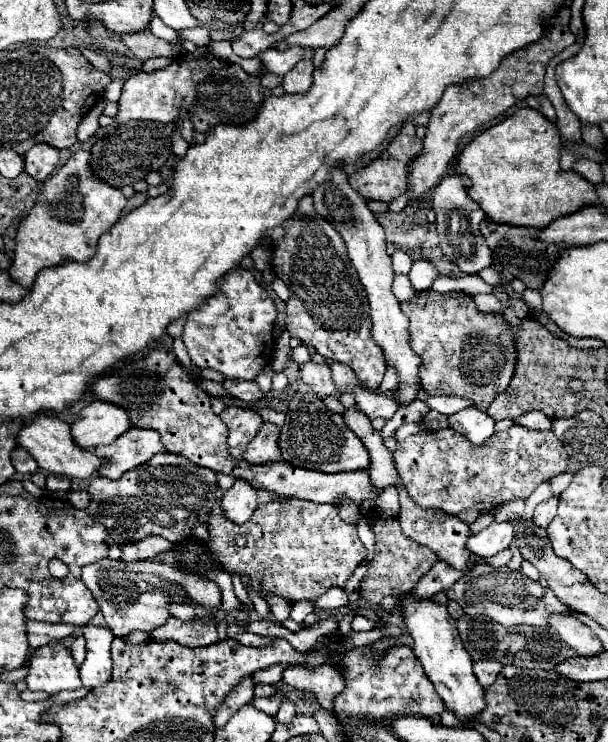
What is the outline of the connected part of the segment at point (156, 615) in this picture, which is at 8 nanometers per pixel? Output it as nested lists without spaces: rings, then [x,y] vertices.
[[[104,558],[96,564],[82,568],[82,580],[96,598],[100,612],[104,614],[106,626],[112,630],[116,638],[126,638],[134,630],[142,630],[150,634],[158,626],[164,626],[164,622],[172,616],[170,614],[170,596],[166,596],[158,586],[144,580],[140,572],[128,570],[124,562]]]

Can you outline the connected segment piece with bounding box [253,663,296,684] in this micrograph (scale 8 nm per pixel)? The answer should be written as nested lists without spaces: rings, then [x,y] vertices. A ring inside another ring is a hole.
[[[296,663],[275,664],[253,674],[255,683],[277,684],[282,679],[282,673],[288,667],[296,666]]]

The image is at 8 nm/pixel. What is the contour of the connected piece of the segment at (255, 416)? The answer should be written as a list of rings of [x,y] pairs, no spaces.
[[[226,406],[220,414],[222,422],[228,426],[228,446],[232,458],[240,460],[246,446],[252,442],[252,438],[260,432],[262,418],[258,412],[250,408],[240,406]]]

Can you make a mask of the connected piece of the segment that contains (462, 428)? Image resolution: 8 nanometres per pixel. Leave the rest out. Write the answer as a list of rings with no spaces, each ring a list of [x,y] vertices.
[[[478,408],[460,410],[448,416],[448,422],[450,422],[450,428],[466,436],[472,444],[482,444],[494,434],[494,420]]]

